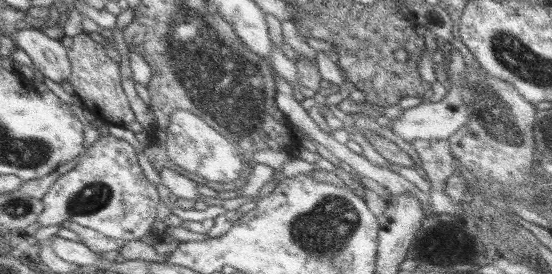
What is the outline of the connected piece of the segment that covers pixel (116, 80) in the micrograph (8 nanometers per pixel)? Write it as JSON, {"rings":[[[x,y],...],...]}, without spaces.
{"rings":[[[87,33],[75,37],[64,36],[61,42],[66,48],[71,65],[67,82],[73,87],[75,95],[81,99],[82,106],[93,113],[98,120],[107,124],[124,126],[136,120],[121,86],[119,63],[107,55],[105,47],[97,44],[97,41]]]}

